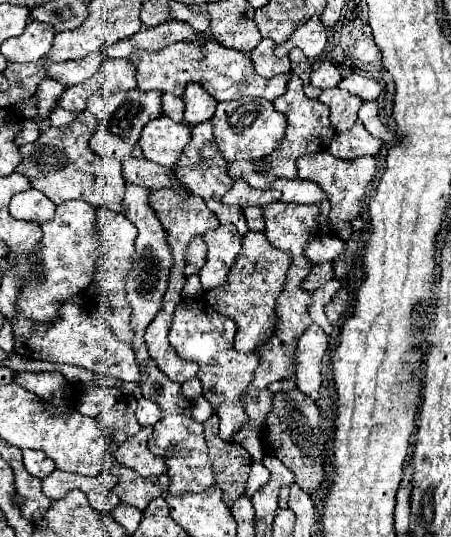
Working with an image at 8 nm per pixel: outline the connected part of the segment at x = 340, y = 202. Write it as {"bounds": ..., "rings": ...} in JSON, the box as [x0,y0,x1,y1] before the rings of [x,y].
{"bounds":[296,151,376,241],"rings":[[[320,151],[316,155],[304,155],[296,161],[298,167],[298,175],[300,179],[308,179],[314,181],[322,187],[322,191],[328,195],[330,201],[330,219],[328,219],[328,227],[330,227],[330,235],[340,237],[342,241],[352,237],[352,227],[350,223],[360,215],[360,209],[366,201],[368,195],[368,187],[374,181],[374,173],[376,173],[376,161],[374,157],[360,157],[354,161],[344,161],[344,159],[336,159],[334,155],[330,155],[328,151]]]}

